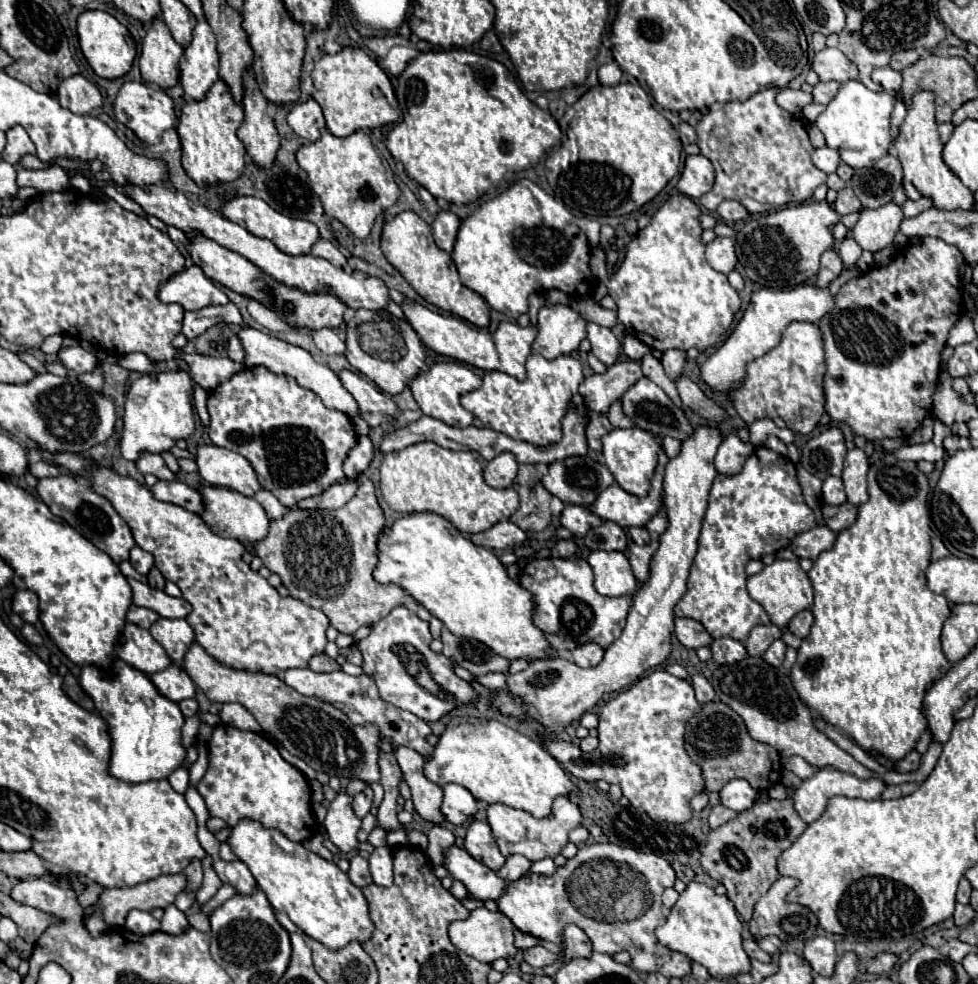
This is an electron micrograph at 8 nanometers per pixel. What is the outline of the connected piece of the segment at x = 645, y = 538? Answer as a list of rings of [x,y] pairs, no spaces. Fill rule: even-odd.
[[[631,527],[631,529],[629,529],[629,535],[631,535],[631,539],[633,539],[637,545],[649,545],[649,541],[651,541],[645,527]]]

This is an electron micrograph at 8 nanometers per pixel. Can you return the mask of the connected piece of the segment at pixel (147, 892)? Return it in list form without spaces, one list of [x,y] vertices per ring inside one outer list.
[[[185,873],[161,875],[147,883],[139,883],[137,887],[105,889],[97,905],[85,909],[85,915],[89,915],[95,907],[101,907],[103,919],[109,927],[123,927],[125,917],[131,909],[139,909],[139,911],[151,911],[155,907],[165,909],[185,889],[187,889]]]

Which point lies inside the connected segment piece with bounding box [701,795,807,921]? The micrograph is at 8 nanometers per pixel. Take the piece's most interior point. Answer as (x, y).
(742, 854)

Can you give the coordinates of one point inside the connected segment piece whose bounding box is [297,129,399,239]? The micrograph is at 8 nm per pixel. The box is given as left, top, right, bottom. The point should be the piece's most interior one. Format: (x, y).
(346, 172)

